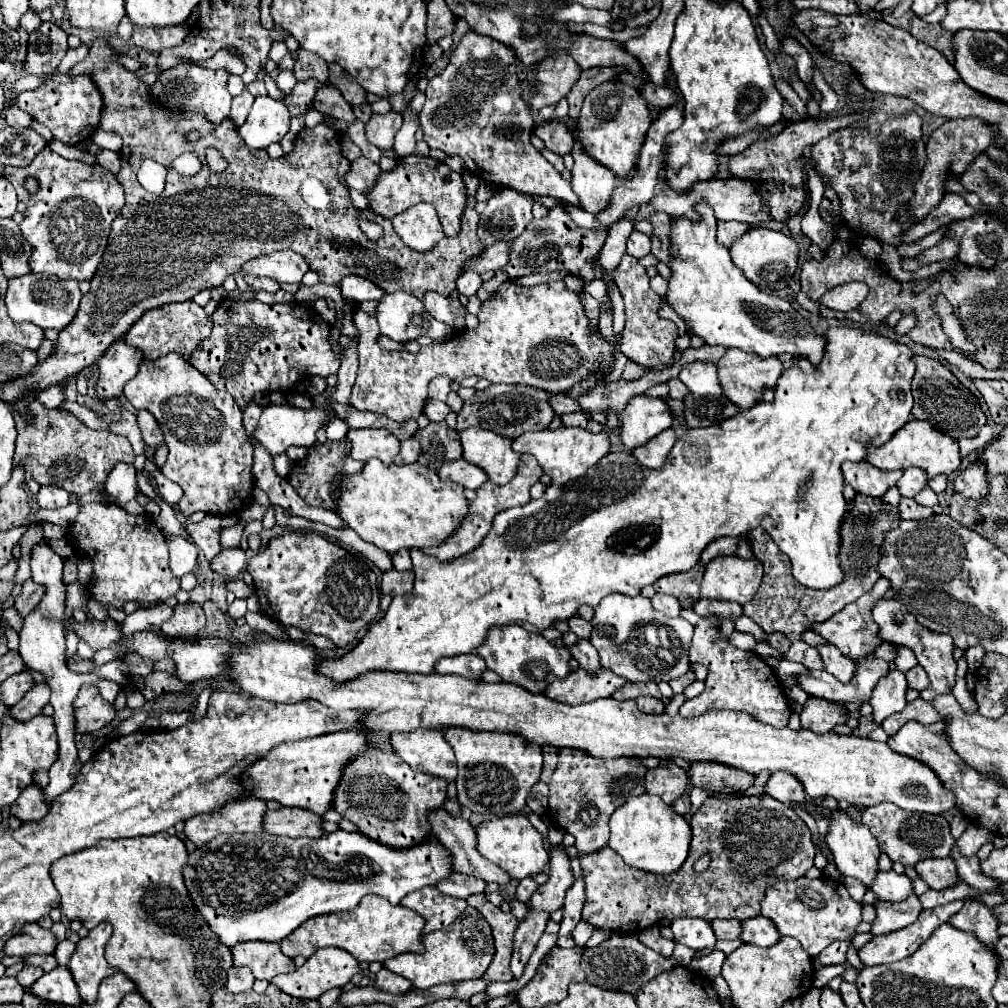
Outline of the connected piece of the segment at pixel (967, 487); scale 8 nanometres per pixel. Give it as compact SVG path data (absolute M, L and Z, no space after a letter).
M975 459L969 463L955 479L955 491L965 497L985 497L987 485L985 485L985 463L981 459Z

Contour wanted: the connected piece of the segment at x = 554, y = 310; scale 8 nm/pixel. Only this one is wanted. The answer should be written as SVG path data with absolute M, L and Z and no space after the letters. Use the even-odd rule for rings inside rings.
M511 281L503 283L487 301L483 301L479 311L479 325L473 331L461 331L447 343L431 343L421 347L419 353L411 355L407 351L385 351L377 345L379 326L374 314L367 315L357 309L357 329L361 329L359 337L359 371L357 381L351 393L351 405L359 411L377 411L387 415L393 421L405 421L407 417L417 419L423 411L423 403L427 401L427 385L437 375L447 375L451 381L463 381L465 377L483 377L493 384L531 385L537 389L545 389L551 393L561 393L573 385L573 381L581 381L585 373L601 373L601 365L611 367L613 363L613 347L599 335L589 333L589 323L585 321L585 311L581 309L579 295L565 289L563 281L553 281L549 285L535 287L519 287Z

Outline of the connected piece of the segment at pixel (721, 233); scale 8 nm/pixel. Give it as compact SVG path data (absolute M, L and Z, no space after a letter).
M719 221L719 225L717 225L717 239L719 239L725 247L729 247L729 245L733 245L733 241L735 241L741 233L745 233L747 229L749 229L749 225L739 223L739 221Z

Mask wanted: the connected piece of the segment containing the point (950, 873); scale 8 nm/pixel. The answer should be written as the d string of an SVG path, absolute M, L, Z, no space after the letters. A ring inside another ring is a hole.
M925 859L915 865L915 871L919 877L931 887L931 889L947 889L951 887L959 877L953 865L953 859Z

